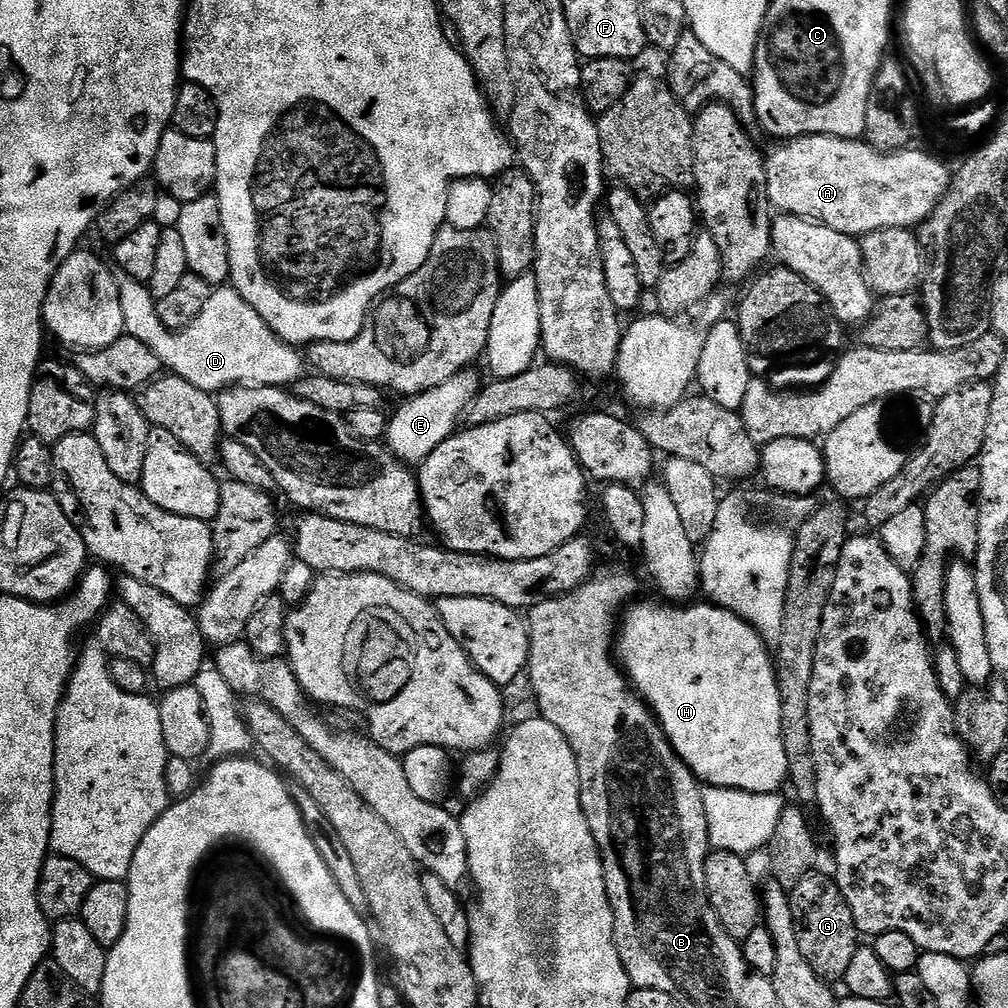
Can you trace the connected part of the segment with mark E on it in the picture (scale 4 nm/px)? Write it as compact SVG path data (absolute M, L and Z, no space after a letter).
M465 370L454 374L454 378L442 382L442 386L434 386L430 390L405 399L401 403L404 405L396 413L391 413L386 433L386 447L403 464L409 466L423 464L426 458L430 458L430 454L434 454L434 450L438 450L442 442L446 442L446 438L450 438L453 432L461 427L468 407L479 395L482 387L479 374L472 371L476 370Z

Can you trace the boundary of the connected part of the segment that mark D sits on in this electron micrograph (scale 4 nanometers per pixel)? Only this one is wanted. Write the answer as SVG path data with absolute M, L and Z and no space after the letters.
M129 278L121 279L120 297L122 298L125 333L138 338L138 342L146 342L146 346L150 346L150 350L154 350L154 354L158 354L161 365L171 375L186 378L186 382L194 382L194 386L198 386L198 390L219 394L225 388L240 385L292 386L305 371L306 364L301 353L299 356L296 353L299 351L293 345L285 344L280 337L275 336L268 323L258 314L258 310L254 310L254 306L250 306L250 302L242 299L236 293L236 289L231 286L217 287L212 293L210 302L206 302L206 306L202 306L202 314L198 314L198 318L194 318L194 322L190 322L179 331L167 328L162 322L162 318L158 318L157 299L153 296L151 287L147 283L140 283Z

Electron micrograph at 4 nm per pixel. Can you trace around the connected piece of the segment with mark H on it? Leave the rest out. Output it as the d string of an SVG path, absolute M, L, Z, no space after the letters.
M642 600L633 603L623 613L618 624L618 635L614 640L614 652L618 657L618 663L624 675L628 677L640 699L652 709L652 713L660 721L660 728L668 735L668 741L679 754L684 765L695 774L697 780L705 785L728 787L756 794L779 793L783 789L783 784L786 784L788 780L788 759L786 758L786 746L782 738L782 698L776 681L777 665L774 663L773 653L772 656L768 653L771 652L769 645L764 643L763 638L758 634L758 630L754 630L754 626L750 626L745 620L738 618L738 614L720 608L717 604L688 602L681 606L676 602L655 604L652 600Z

